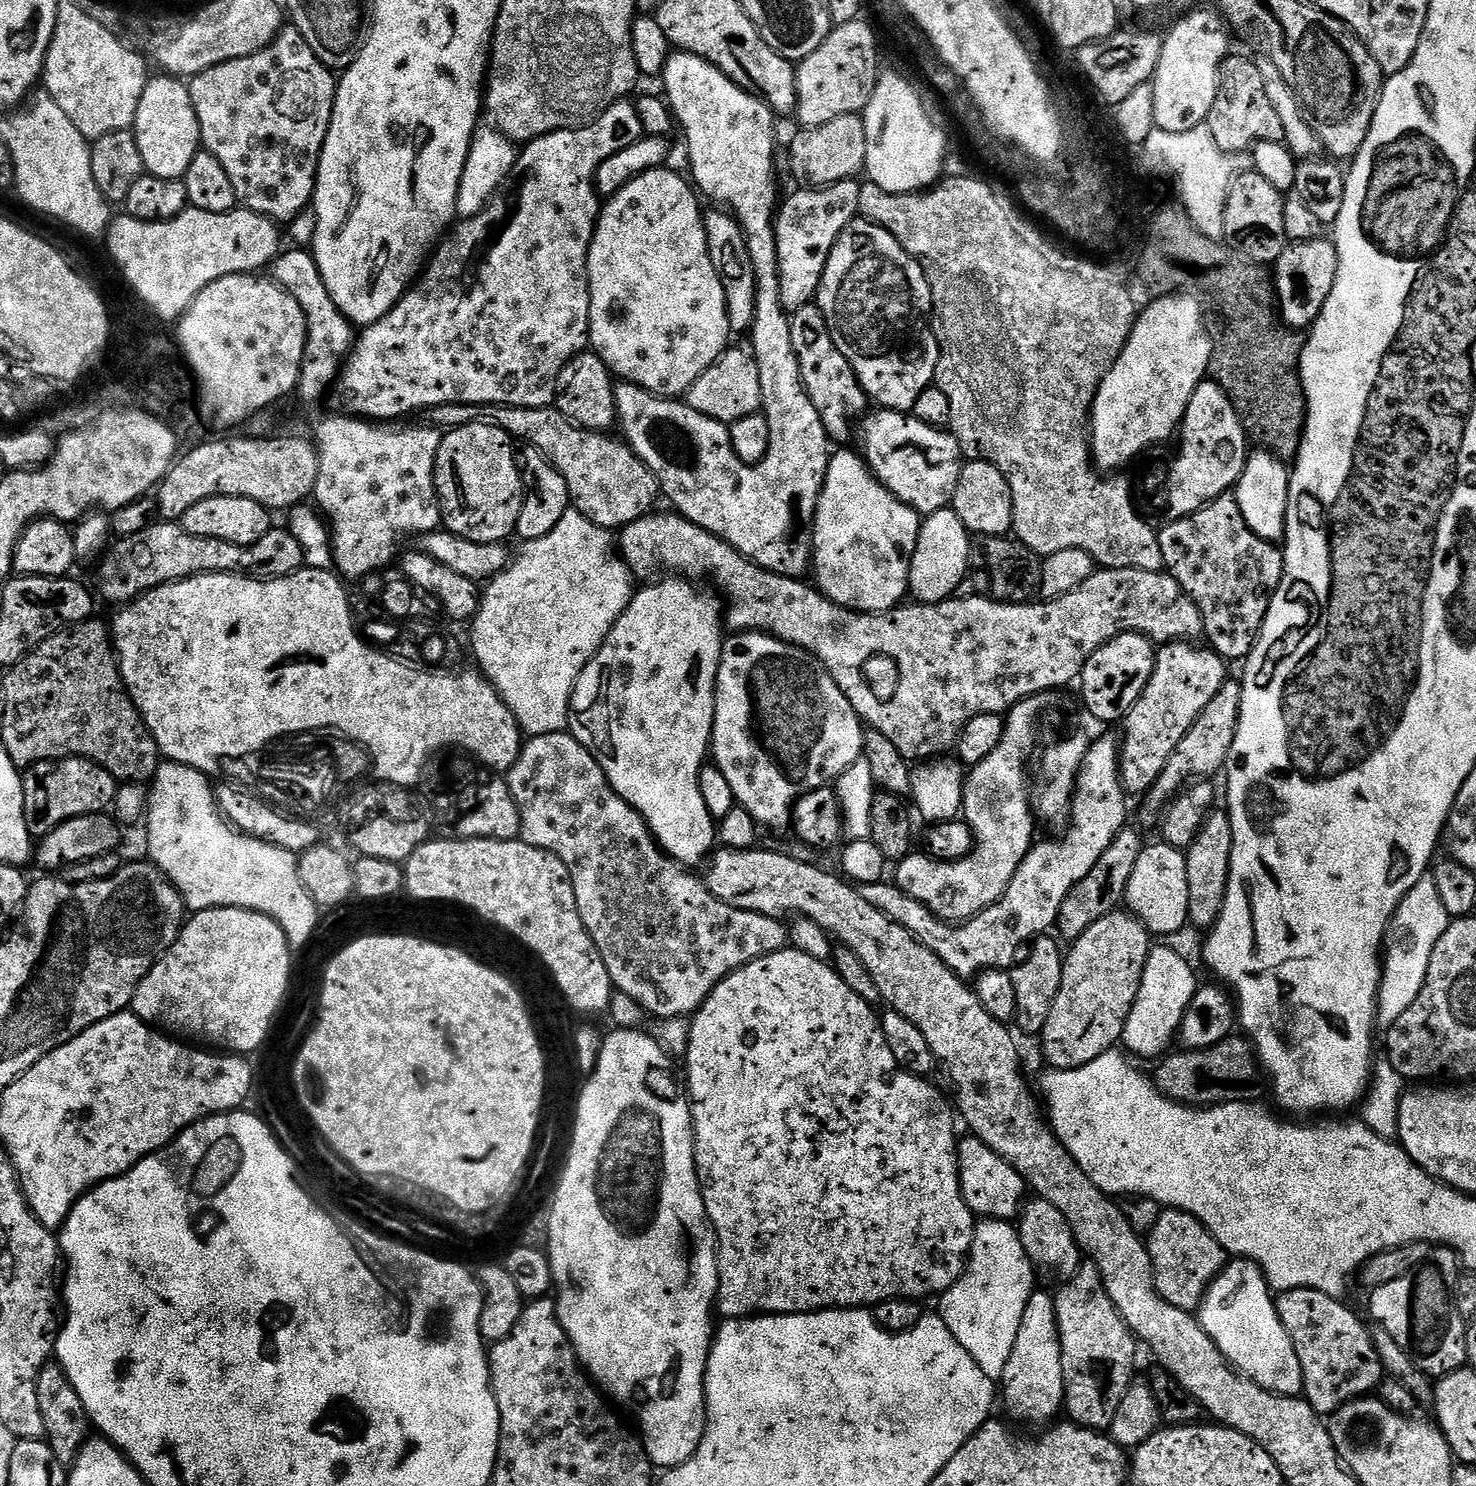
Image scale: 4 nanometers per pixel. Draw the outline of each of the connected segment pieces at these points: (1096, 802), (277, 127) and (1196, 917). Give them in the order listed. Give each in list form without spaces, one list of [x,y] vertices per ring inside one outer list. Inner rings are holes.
[[[1100,736],[1097,740],[1095,737],[1089,743],[1086,758],[1076,775],[1070,823],[1063,829],[1064,837],[1061,840],[1042,841],[1043,839],[1041,839],[1039,842],[1033,843],[1026,858],[1022,858],[1022,866],[1018,866],[1006,894],[1002,894],[1000,901],[993,904],[991,908],[987,908],[985,912],[980,912],[957,926],[955,923],[940,920],[929,908],[922,906],[922,902],[910,898],[892,882],[859,885],[862,898],[866,898],[866,902],[870,902],[870,906],[882,910],[894,922],[898,922],[906,930],[910,930],[912,935],[921,940],[933,954],[942,958],[946,967],[958,977],[975,978],[981,975],[985,968],[1011,969],[1021,955],[1020,947],[1024,943],[1027,945],[1029,942],[1035,941],[1041,934],[1047,933],[1044,931],[1048,927],[1051,929],[1055,925],[1062,910],[1062,902],[1066,902],[1066,894],[1070,894],[1072,887],[1078,882],[1082,882],[1082,878],[1086,878],[1086,874],[1090,874],[1090,870],[1094,870],[1094,866],[1098,866],[1098,858],[1102,858],[1102,854],[1106,854],[1106,850],[1110,850],[1110,842],[1114,842],[1114,838],[1118,838],[1118,834],[1129,823],[1128,800],[1130,800],[1130,796],[1125,792],[1120,779],[1121,747],[1121,741],[1117,737],[1115,740],[1112,736]]]
[[[291,26],[281,28],[272,43],[258,50],[258,54],[219,64],[191,77],[188,89],[198,114],[203,151],[222,162],[222,170],[234,182],[237,201],[247,211],[259,212],[273,222],[287,222],[313,203],[316,171],[336,101],[337,83],[333,69],[319,60],[306,38]]]
[[[1213,810],[1204,819],[1204,824],[1198,830],[1198,834],[1192,840],[1191,846],[1186,849],[1186,882],[1190,882],[1190,906],[1188,907],[1188,918],[1191,927],[1211,929],[1216,923],[1218,914],[1224,905],[1226,898],[1226,886],[1230,878],[1230,858],[1234,850],[1234,830],[1228,817],[1227,811]]]

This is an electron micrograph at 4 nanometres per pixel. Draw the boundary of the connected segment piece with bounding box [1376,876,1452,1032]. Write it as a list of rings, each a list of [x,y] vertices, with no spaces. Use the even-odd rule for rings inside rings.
[[[1425,876],[1408,891],[1406,898],[1397,906],[1388,924],[1385,947],[1382,954],[1382,973],[1377,996],[1376,1023],[1381,1031],[1388,1031],[1398,1022],[1407,1007],[1418,998],[1429,972],[1430,955],[1438,938],[1445,933],[1452,917],[1449,915],[1437,892],[1437,884]],[[1411,934],[1412,940],[1404,935]]]

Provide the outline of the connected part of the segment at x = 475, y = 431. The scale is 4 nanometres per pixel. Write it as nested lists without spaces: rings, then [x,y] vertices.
[[[479,422],[445,431],[436,455],[436,494],[447,531],[479,544],[507,541],[515,533],[526,499],[511,438],[498,425]]]

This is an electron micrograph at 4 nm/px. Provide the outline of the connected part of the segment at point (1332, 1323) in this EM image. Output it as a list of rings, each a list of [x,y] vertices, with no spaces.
[[[1295,1288],[1289,1292],[1281,1292],[1275,1297],[1276,1313],[1286,1330],[1290,1334],[1290,1342],[1298,1354],[1298,1362],[1302,1366],[1304,1375],[1303,1395],[1308,1405],[1321,1417],[1327,1418],[1337,1412],[1343,1404],[1351,1400],[1367,1397],[1380,1384],[1380,1379],[1385,1379],[1386,1371],[1379,1358],[1378,1350],[1372,1344],[1372,1333],[1364,1324],[1347,1308],[1343,1299],[1327,1296],[1313,1288]]]

